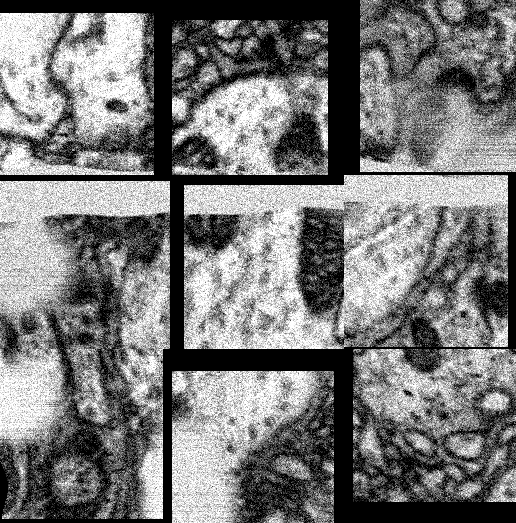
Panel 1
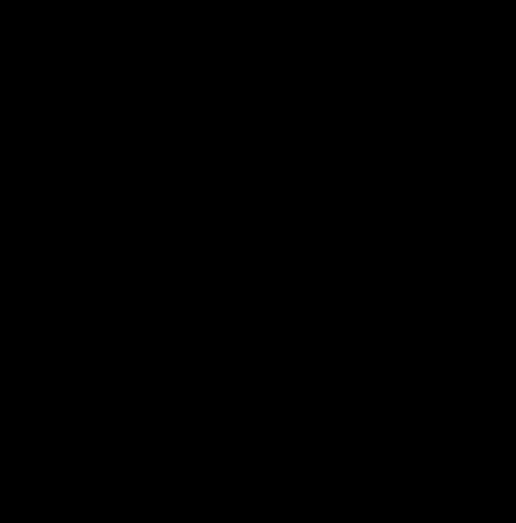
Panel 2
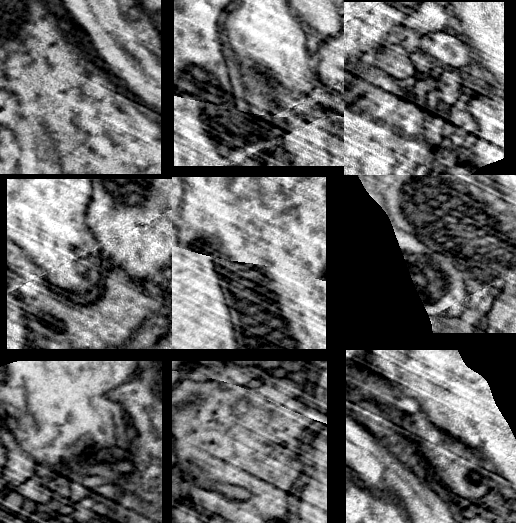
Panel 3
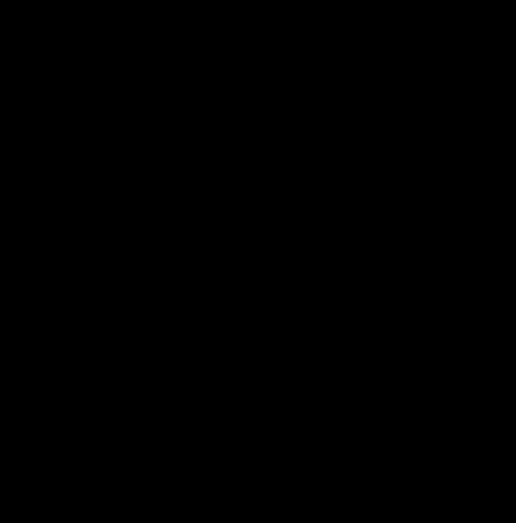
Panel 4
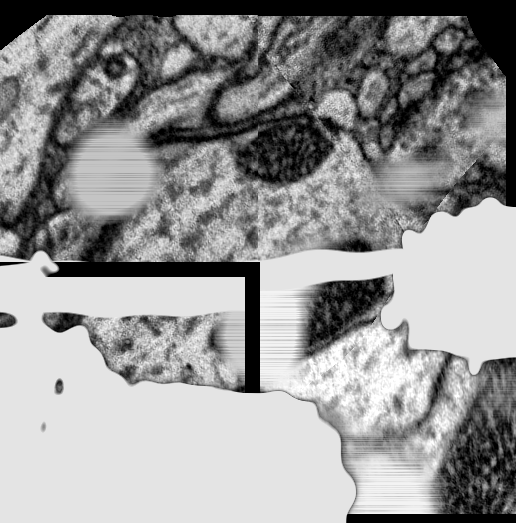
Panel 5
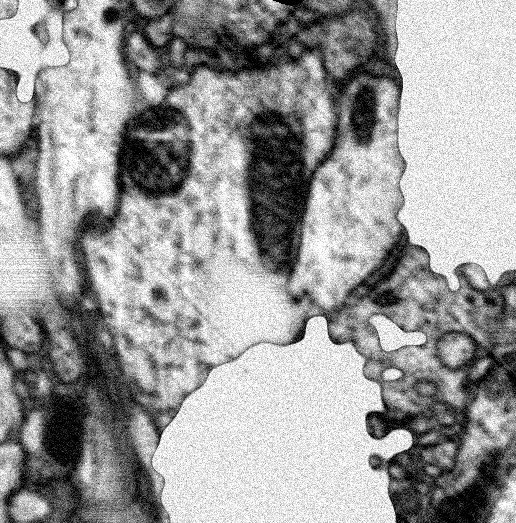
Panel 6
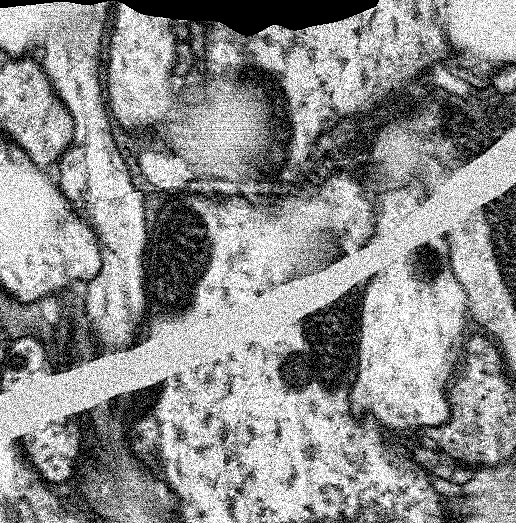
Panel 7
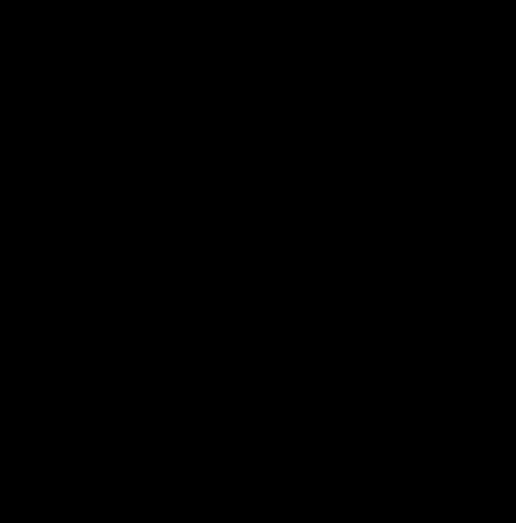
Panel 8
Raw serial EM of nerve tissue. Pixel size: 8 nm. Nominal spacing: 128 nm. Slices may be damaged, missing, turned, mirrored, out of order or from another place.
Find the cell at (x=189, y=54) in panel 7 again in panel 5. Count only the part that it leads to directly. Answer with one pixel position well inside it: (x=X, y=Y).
(x=426, y=62)

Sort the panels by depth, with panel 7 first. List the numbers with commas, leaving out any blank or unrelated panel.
7, 5, 3, 6, 1

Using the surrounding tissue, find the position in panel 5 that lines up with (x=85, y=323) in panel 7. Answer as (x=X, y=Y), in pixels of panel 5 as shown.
(x=176, y=108)

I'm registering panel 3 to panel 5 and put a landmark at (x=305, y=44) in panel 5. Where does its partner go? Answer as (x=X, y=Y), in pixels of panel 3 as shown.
(x=340, y=150)

